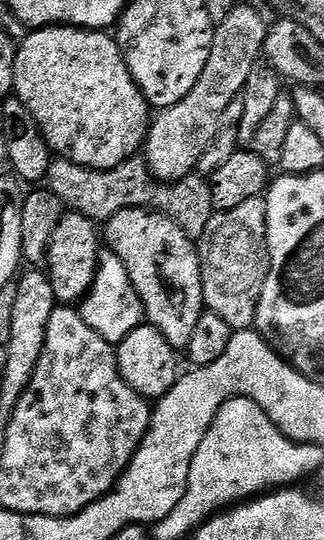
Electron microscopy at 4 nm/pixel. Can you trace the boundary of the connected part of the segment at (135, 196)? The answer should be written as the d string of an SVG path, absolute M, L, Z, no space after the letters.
M133 158L117 168L100 172L96 168L83 168L68 160L53 159L46 177L47 191L58 194L65 209L82 214L97 222L107 222L111 216L127 208L146 208L169 216L188 236L200 238L213 218L212 185L199 174L166 184L156 179L143 159Z

